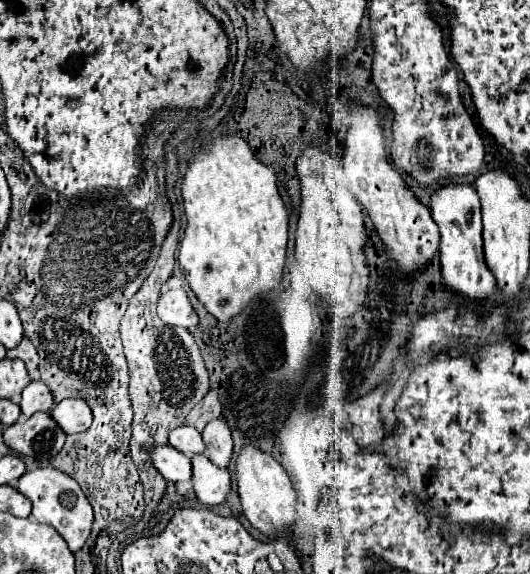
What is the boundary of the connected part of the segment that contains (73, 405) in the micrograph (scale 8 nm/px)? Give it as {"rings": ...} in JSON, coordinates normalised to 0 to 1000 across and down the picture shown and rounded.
{"rings":[[[119,695],[115,702],[104,706],[104,713],[96,716],[96,726],[104,730],[104,737],[111,737],[111,744],[126,758],[153,754],[172,737],[172,713],[153,695]]]}

